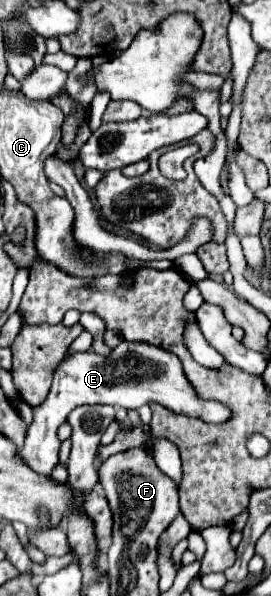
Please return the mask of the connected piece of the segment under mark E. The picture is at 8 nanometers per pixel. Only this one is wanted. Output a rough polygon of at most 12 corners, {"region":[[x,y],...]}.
{"region":[[121,341],[109,355],[69,353],[35,407],[19,457],[59,463],[57,427],[79,405],[157,403],[221,425],[175,353]]}

